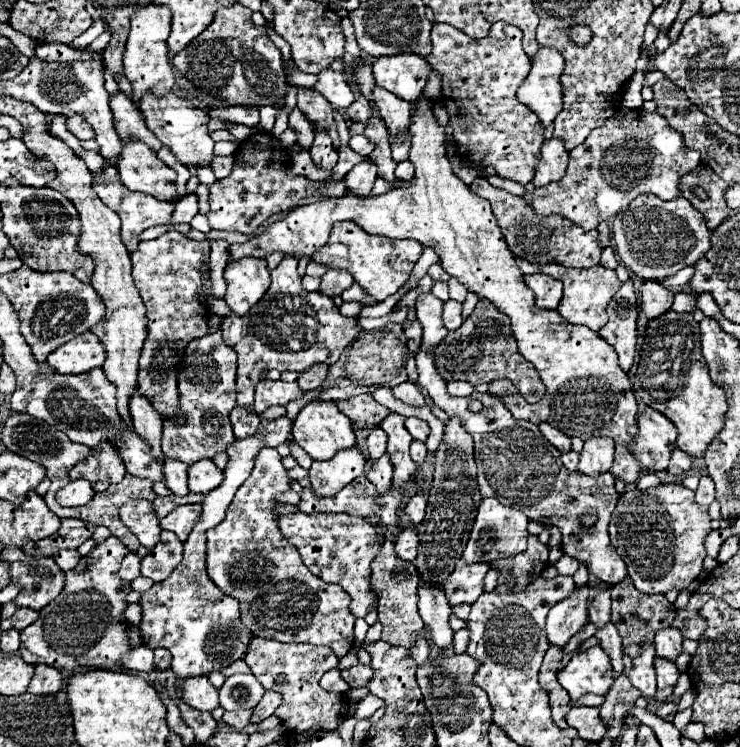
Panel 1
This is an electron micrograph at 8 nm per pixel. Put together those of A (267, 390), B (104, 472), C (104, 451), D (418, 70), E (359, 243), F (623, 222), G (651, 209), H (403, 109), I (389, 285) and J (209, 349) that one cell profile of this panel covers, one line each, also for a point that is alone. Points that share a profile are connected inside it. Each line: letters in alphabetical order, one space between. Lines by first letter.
A
B C
D
E I
F G
H
J

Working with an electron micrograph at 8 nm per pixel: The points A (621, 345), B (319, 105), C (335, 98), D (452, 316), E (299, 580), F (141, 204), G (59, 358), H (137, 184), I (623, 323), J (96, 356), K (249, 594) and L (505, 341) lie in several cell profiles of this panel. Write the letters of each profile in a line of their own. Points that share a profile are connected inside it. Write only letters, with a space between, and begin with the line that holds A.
A I
B
C
D
E K
F
G J
H
L

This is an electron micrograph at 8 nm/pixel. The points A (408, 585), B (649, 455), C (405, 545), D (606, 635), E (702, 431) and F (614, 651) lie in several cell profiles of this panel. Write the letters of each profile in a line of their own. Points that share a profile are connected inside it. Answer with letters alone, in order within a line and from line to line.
A
B
C
D F
E

